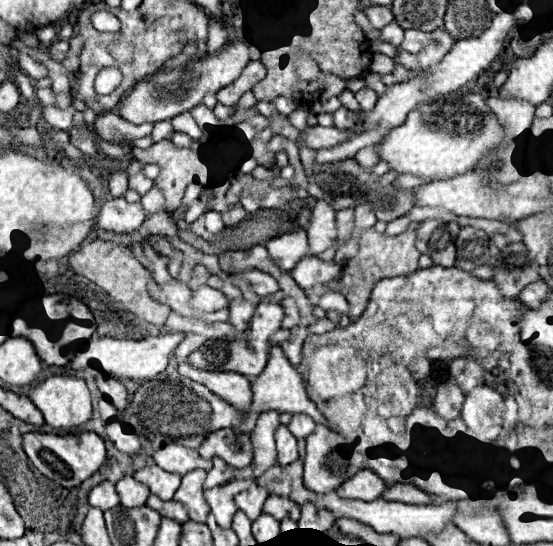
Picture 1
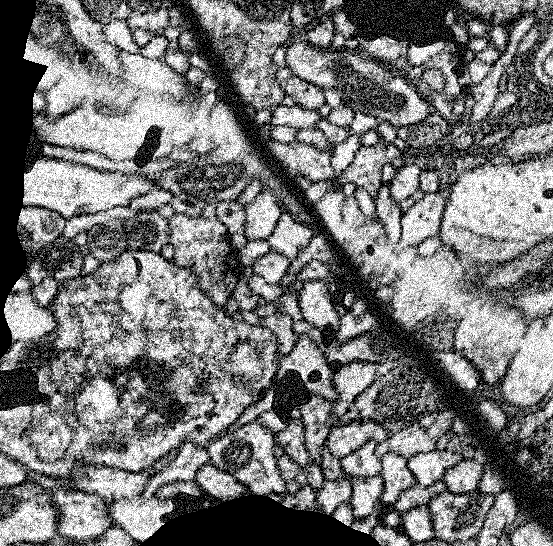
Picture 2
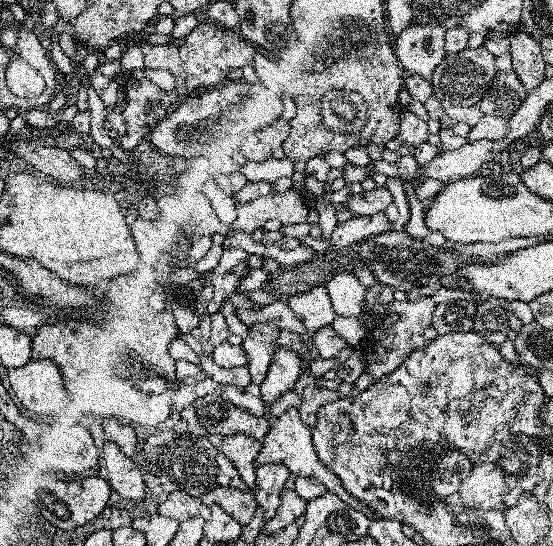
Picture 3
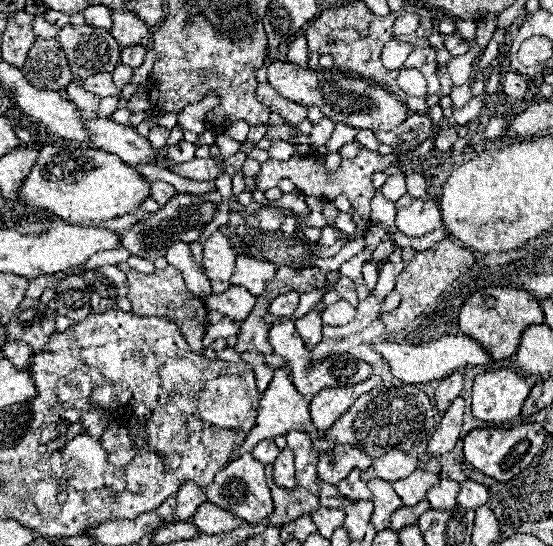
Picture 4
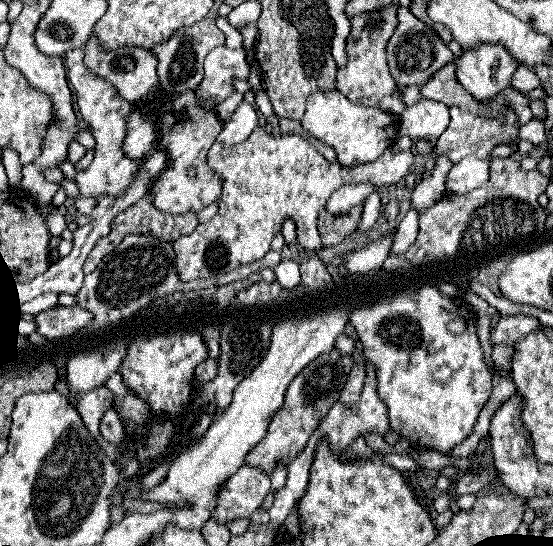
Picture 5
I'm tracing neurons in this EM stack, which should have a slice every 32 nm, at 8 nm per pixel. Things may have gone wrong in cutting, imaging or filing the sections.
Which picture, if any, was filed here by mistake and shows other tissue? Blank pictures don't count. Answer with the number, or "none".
5

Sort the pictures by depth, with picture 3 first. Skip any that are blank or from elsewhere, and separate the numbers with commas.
3, 2, 4, 1

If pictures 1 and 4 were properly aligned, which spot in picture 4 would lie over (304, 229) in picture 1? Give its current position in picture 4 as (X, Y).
(238, 257)

